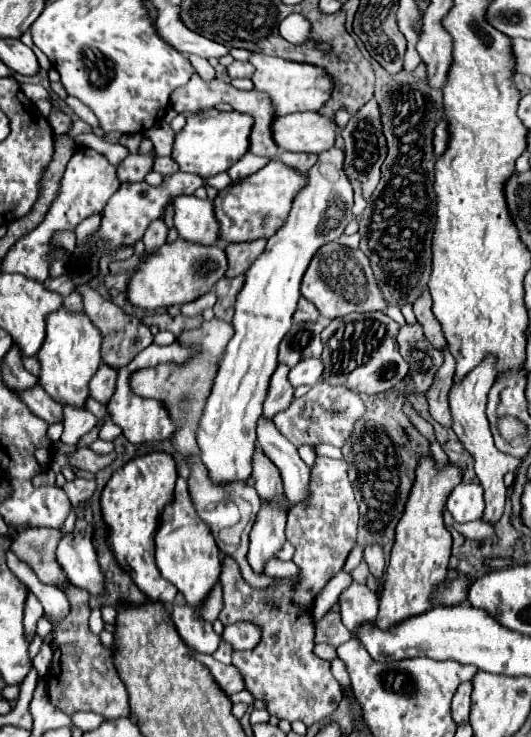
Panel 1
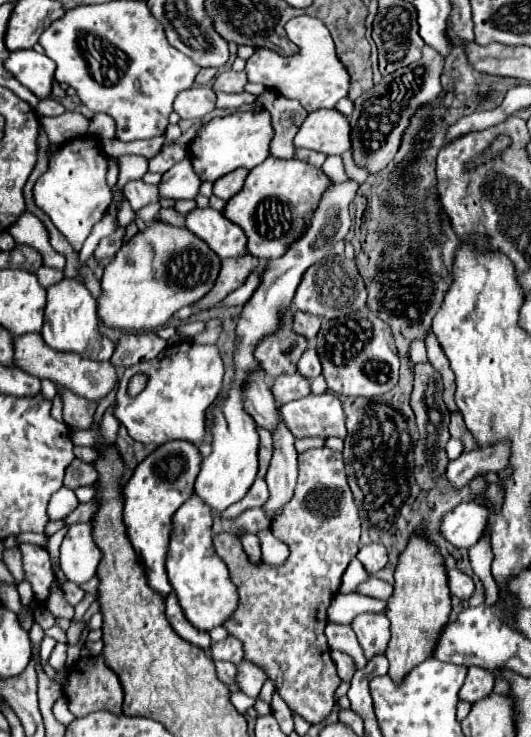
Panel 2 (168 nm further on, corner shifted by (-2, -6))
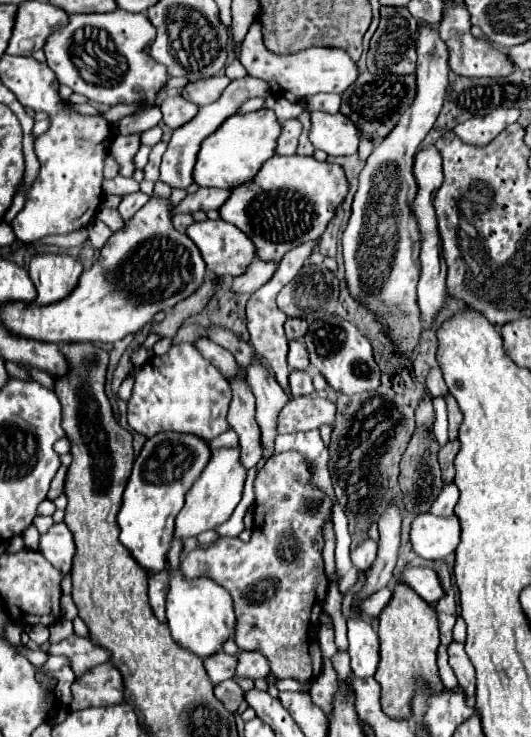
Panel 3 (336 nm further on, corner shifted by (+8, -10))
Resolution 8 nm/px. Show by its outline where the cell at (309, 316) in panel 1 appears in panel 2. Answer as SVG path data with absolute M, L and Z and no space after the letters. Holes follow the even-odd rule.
M294 310L292 330L294 330L296 334L302 334L302 336L306 336L306 338L316 338L316 334L318 334L318 330L320 330L320 324L322 324L322 318L320 318L320 316Z

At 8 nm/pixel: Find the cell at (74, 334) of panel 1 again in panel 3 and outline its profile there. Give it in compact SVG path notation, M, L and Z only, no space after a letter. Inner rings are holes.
M36 252L28 266L30 278L38 292L36 304L46 306L68 296L74 290L82 270L82 262L78 262L74 256Z

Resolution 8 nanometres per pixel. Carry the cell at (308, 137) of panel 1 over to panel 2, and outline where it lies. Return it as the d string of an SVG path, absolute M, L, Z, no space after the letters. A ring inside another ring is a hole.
M338 110L310 112L294 136L294 146L326 156L344 154L350 150L350 124Z

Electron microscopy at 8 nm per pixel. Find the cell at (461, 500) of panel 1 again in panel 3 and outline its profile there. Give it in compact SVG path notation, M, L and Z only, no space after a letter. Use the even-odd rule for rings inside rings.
M430 512L414 518L410 528L412 550L424 560L444 560L460 542L458 516L438 518Z

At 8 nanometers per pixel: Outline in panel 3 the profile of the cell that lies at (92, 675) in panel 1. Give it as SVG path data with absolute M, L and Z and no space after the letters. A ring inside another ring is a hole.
M110 662L100 664L96 668L92 668L88 674L84 674L82 678L74 680L72 684L72 704L70 710L82 710L82 708L90 708L90 706L114 706L120 704L124 700L124 682L122 682L122 674L118 672L118 668Z

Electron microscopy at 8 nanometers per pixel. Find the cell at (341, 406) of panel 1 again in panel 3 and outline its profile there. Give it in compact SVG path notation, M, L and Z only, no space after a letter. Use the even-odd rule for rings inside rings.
M300 396L290 400L278 418L278 434L296 430L314 430L322 424L334 424L336 406L320 396Z

